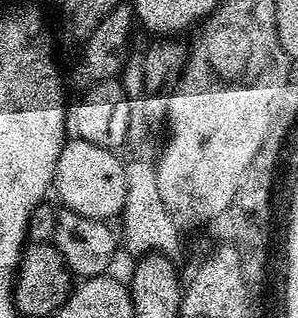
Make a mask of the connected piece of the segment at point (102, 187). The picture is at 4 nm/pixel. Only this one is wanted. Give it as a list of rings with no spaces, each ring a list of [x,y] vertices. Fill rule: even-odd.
[[[70,138],[59,153],[59,161],[55,165],[53,187],[55,195],[61,198],[60,206],[66,211],[74,211],[83,217],[113,221],[122,214],[127,196],[125,180],[125,163],[117,160],[112,151],[99,145],[91,145],[91,141]]]

